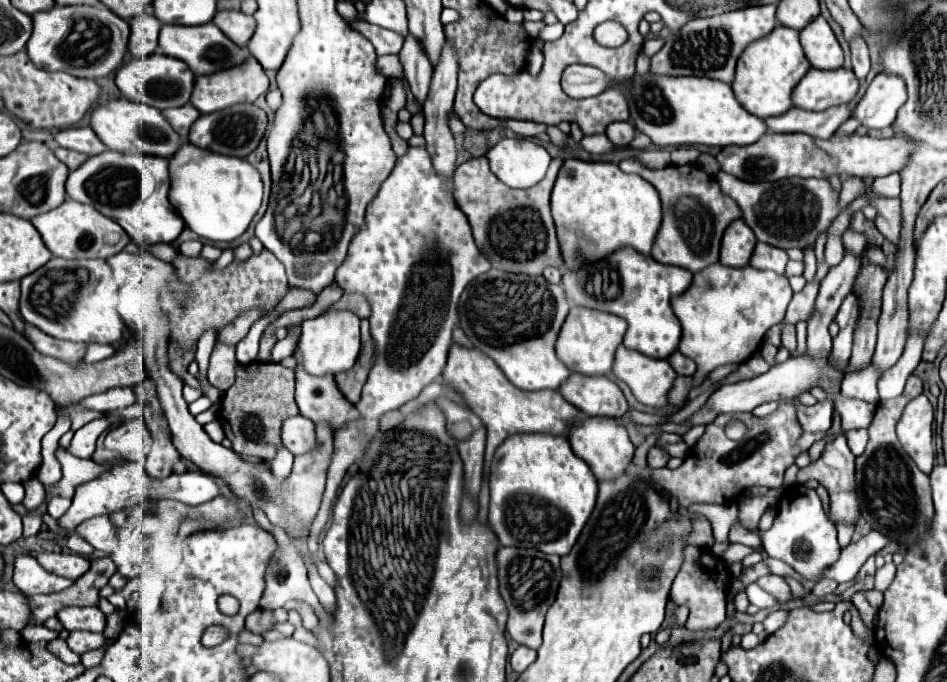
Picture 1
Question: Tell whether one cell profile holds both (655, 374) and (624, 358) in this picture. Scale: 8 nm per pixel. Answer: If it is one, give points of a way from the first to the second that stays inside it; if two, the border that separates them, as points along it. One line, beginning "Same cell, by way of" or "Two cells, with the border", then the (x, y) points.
Same cell, by way of (649, 374)

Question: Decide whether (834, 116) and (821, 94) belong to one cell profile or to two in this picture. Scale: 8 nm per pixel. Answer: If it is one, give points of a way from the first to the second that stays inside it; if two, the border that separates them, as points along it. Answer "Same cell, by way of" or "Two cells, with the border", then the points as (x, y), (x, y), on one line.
Two cells, with the border (794, 106), (800, 107), (801, 109), (806, 109), (807, 111), (824, 111), (825, 109), (829, 109), (829, 107), (844, 105), (845, 103), (853, 102)

